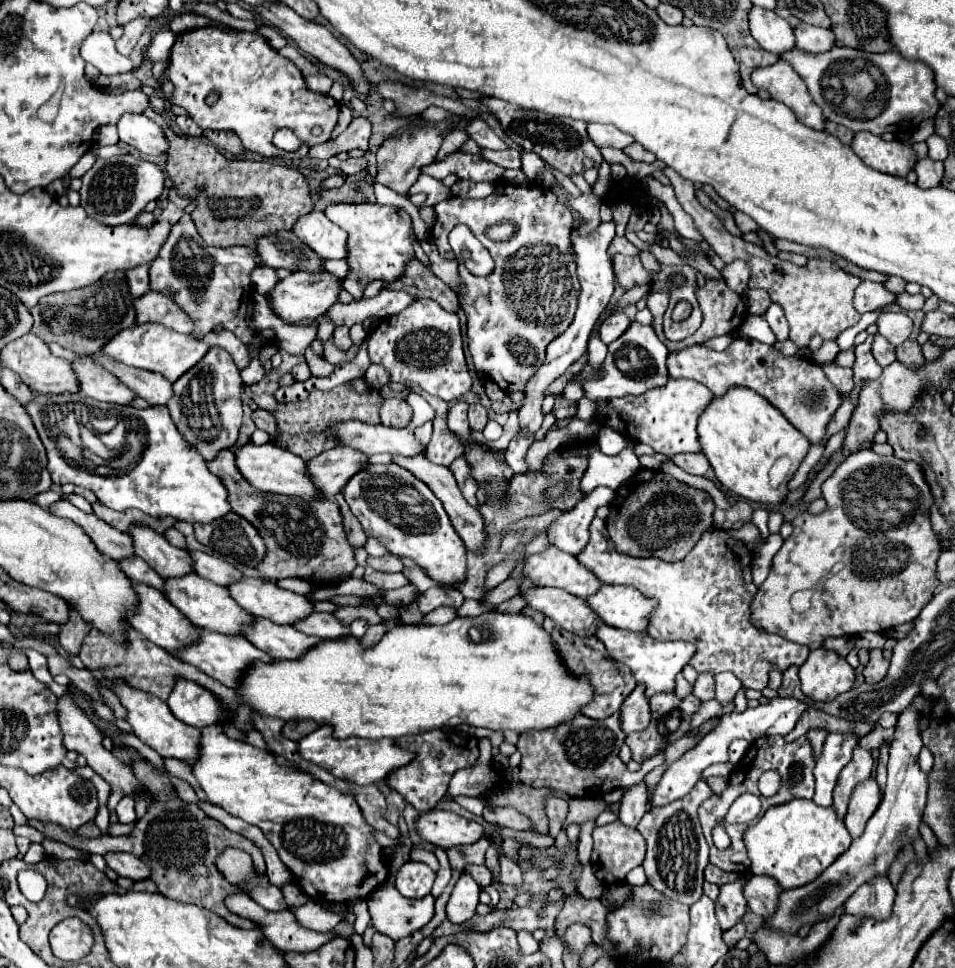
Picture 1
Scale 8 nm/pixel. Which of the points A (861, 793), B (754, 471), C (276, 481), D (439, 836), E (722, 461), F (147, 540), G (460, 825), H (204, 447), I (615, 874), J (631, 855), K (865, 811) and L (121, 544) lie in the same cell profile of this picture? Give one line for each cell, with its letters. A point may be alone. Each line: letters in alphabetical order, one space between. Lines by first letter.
A K
B E
C
D G
F
H
I J
L

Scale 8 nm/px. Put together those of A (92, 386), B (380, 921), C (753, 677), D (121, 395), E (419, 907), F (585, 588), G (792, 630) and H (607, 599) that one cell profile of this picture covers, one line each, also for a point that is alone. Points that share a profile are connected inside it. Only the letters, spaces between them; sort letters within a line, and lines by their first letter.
A D
B E
C
F
G
H

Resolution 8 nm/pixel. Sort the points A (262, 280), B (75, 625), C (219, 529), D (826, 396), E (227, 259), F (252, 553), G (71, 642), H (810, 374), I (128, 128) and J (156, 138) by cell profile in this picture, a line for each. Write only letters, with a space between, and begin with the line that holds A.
A
B G
C F
D H
E
I J

